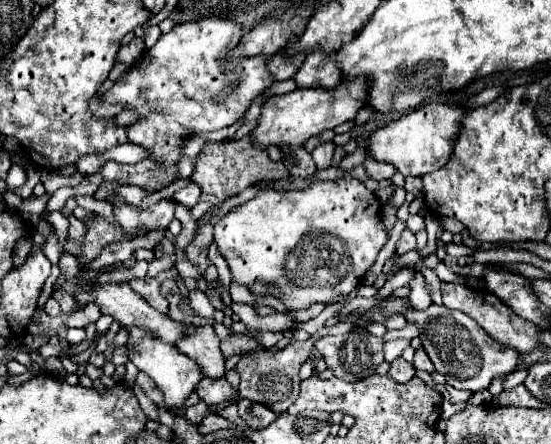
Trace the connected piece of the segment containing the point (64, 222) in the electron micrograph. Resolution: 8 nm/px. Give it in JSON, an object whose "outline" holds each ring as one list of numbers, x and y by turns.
{"outline":[[54,211,52,215,46,217,46,221,50,221,54,231,58,233,58,241,60,241,60,247,62,247,62,239,66,239,66,235,68,235,68,219,60,211]]}

